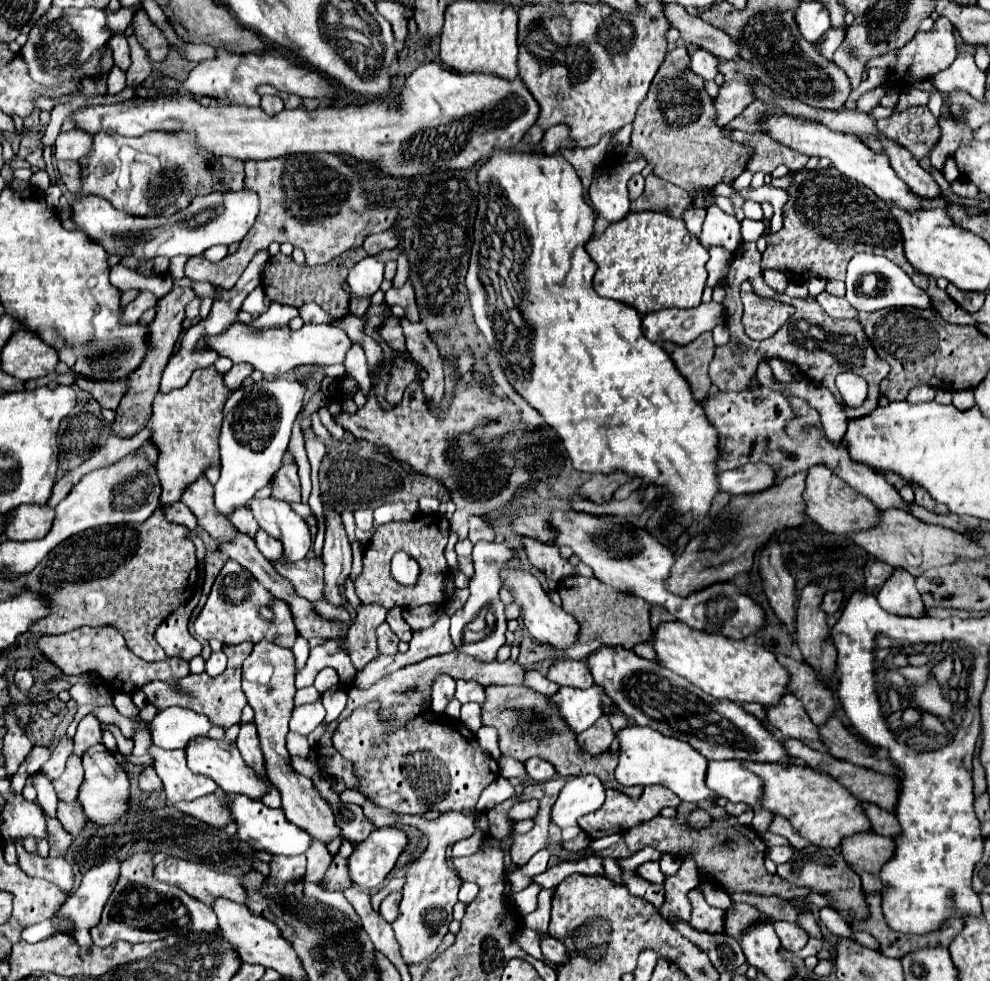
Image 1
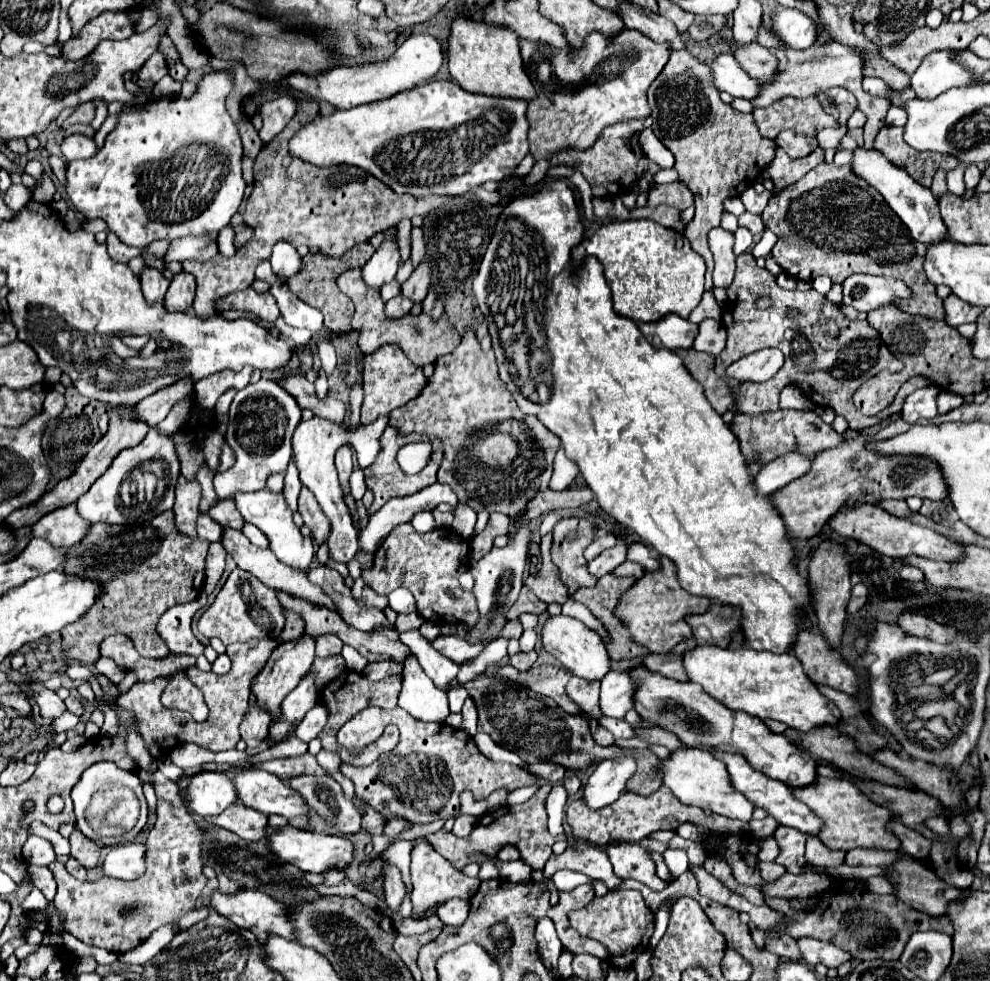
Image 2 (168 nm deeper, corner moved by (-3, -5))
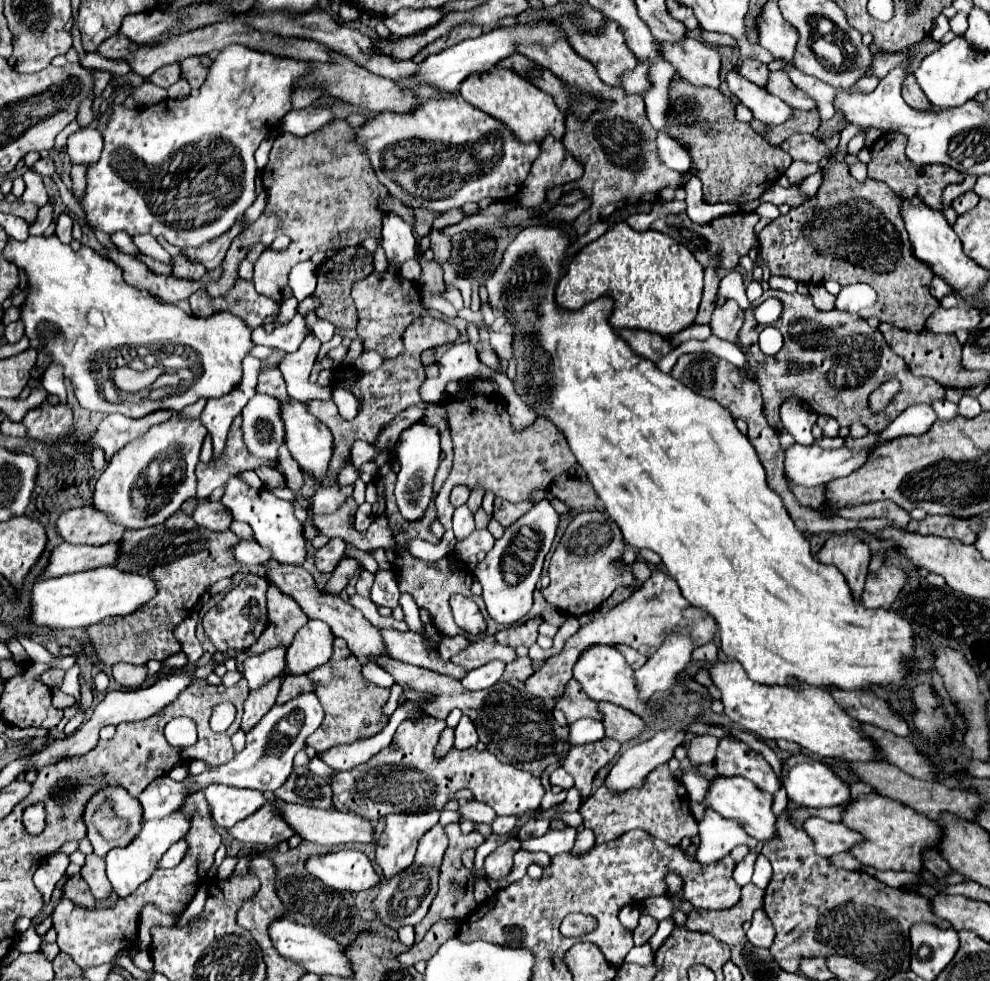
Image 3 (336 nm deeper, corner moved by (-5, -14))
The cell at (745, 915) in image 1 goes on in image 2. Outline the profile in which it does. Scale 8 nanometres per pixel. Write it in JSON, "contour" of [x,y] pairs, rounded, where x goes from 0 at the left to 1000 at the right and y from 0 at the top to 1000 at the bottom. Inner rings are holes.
{"contour":[[[775,953],[773,955],[773,967],[783,971],[783,973],[787,973],[791,980],[809,980],[805,959],[799,957],[797,953],[781,955],[781,957],[777,957],[777,953]]]}

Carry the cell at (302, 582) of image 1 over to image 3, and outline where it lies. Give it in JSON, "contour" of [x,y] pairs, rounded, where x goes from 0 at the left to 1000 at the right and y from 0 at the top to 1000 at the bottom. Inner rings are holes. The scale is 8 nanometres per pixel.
{"contour":[[[383,640],[383,642],[385,642],[389,663],[395,671],[411,675],[411,677],[429,679],[433,683],[458,689],[462,693],[466,693],[472,687],[472,683],[462,681],[458,675],[445,673],[445,669],[441,665],[433,665],[429,661],[425,648],[419,648],[419,644],[401,644],[397,640]]]}

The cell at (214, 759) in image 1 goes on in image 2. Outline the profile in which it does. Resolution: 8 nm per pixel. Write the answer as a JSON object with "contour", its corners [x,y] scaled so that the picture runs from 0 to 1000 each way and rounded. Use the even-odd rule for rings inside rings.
{"contour":[[[266,784],[252,786],[231,786],[229,788],[241,808],[241,817],[249,823],[264,827],[268,831],[286,831],[296,833],[318,833],[320,829],[310,821],[310,817],[286,794],[274,790]]]}

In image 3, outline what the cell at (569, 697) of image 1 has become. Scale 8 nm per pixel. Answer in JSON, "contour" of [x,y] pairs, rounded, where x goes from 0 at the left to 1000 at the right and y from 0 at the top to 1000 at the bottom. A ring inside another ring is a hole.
{"contour":[[[676,648],[670,659],[641,683],[643,707],[647,714],[656,714],[662,705],[678,703],[698,673],[698,652],[694,648]]]}

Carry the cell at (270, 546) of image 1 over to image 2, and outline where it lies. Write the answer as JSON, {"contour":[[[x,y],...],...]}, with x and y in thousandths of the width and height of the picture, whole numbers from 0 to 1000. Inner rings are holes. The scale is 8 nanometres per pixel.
{"contour":[[[247,533],[245,535],[245,539],[243,539],[243,543],[256,554],[256,556],[260,556],[260,558],[270,558],[270,547],[258,537],[258,535],[252,535],[252,533]]]}

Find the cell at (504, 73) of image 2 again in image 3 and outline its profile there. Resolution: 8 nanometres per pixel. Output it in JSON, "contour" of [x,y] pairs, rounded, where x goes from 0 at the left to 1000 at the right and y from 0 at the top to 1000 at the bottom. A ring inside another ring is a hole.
{"contour":[[[502,65],[500,69],[496,69],[490,75],[474,77],[466,84],[464,96],[468,98],[468,102],[478,106],[480,110],[510,124],[526,145],[536,145],[536,143],[546,145],[553,137],[559,137],[561,141],[569,141],[569,137],[571,137],[571,130],[569,130],[571,116],[565,114],[559,100],[555,96],[546,94],[544,90],[540,90],[538,86],[534,86],[532,82],[528,82],[516,69],[508,69]]]}

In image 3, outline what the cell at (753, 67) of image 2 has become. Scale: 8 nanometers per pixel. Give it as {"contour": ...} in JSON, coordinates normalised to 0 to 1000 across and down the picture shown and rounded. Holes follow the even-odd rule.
{"contour":[[[791,71],[777,73],[777,82],[775,82],[773,92],[777,92],[781,98],[787,98],[799,110],[805,110],[805,112],[823,110],[823,104],[811,92],[807,92]]]}

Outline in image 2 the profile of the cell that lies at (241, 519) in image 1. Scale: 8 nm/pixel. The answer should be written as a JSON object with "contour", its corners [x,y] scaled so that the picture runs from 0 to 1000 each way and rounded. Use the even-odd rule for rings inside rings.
{"contour":[[[223,509],[221,513],[217,513],[217,517],[213,517],[213,521],[209,521],[209,525],[225,535],[225,537],[235,537],[235,539],[243,539],[245,537],[245,527],[241,525],[235,509]]]}

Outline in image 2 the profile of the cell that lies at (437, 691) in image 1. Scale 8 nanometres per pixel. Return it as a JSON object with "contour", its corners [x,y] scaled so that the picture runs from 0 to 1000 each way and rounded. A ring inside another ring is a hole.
{"contour":[[[415,641],[411,645],[405,645],[403,651],[417,664],[417,668],[421,670],[425,682],[431,686],[431,690],[437,692],[437,696],[447,702],[454,704],[454,696],[462,690],[464,678],[456,672],[452,672],[449,668],[445,668],[443,664],[439,664],[435,660],[435,653],[429,651],[423,641]]]}

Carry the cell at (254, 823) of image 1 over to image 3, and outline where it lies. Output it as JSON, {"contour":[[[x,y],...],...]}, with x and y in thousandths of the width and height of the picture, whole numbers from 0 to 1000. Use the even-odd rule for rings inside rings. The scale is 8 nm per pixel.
{"contour":[[[363,866],[316,871],[310,875],[308,885],[312,893],[324,897],[336,907],[371,907],[383,897],[375,877]]]}

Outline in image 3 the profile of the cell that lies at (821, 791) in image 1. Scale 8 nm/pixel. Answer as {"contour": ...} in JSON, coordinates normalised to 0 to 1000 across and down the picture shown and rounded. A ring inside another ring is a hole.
{"contour":[[[872,809],[862,815],[852,826],[849,838],[868,848],[872,852],[870,858],[860,862],[860,871],[874,883],[882,883],[884,887],[916,887],[928,889],[930,869],[934,864],[944,864],[951,852],[948,840],[938,836],[934,830],[924,828],[918,822],[912,822],[906,815],[892,813],[888,809]]]}

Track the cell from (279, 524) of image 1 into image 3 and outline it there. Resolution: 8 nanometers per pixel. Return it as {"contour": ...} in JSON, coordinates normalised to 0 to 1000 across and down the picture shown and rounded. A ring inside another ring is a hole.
{"contour":[[[233,487],[227,493],[227,504],[225,504],[223,512],[233,520],[237,530],[249,532],[256,538],[260,552],[266,559],[270,559],[280,573],[296,575],[296,577],[304,577],[308,573],[310,557],[308,557],[308,548],[306,548],[306,536],[298,528],[294,512],[280,508],[272,499],[252,497],[249,491],[245,491],[243,487]]]}

